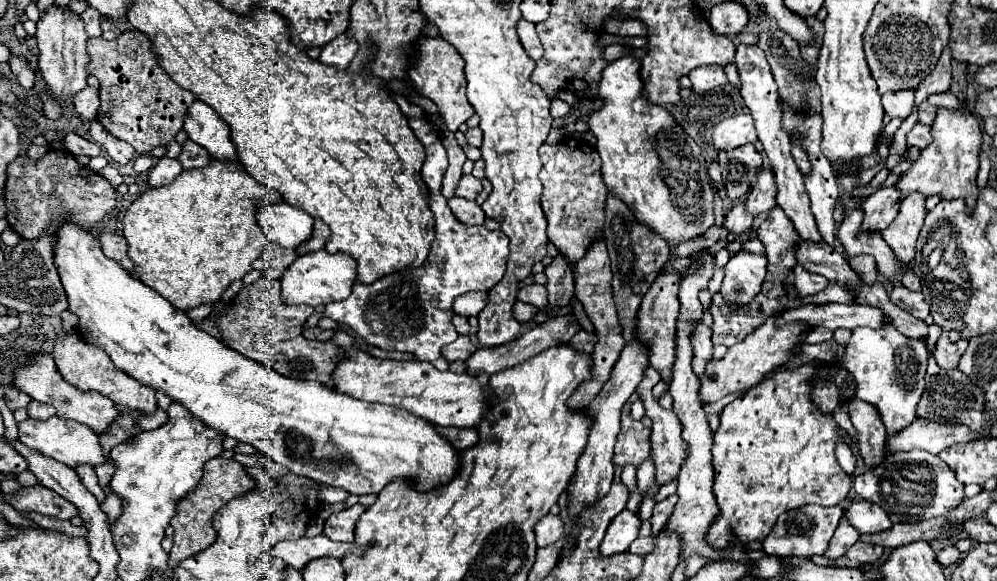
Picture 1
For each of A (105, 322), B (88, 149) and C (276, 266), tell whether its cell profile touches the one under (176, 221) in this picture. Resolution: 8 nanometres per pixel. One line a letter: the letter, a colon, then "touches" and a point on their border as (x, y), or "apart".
A: touches (158, 293)
B: apart
C: touches (264, 248)

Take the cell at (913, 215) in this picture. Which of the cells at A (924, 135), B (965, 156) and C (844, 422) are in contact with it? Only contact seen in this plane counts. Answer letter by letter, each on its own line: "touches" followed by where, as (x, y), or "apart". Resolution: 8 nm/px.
A: apart
B: touches (917, 192)
C: apart

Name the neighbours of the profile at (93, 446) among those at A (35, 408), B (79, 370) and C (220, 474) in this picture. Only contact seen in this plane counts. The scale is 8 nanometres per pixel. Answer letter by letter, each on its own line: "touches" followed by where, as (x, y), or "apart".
A: touches (41, 419)
B: apart
C: apart

